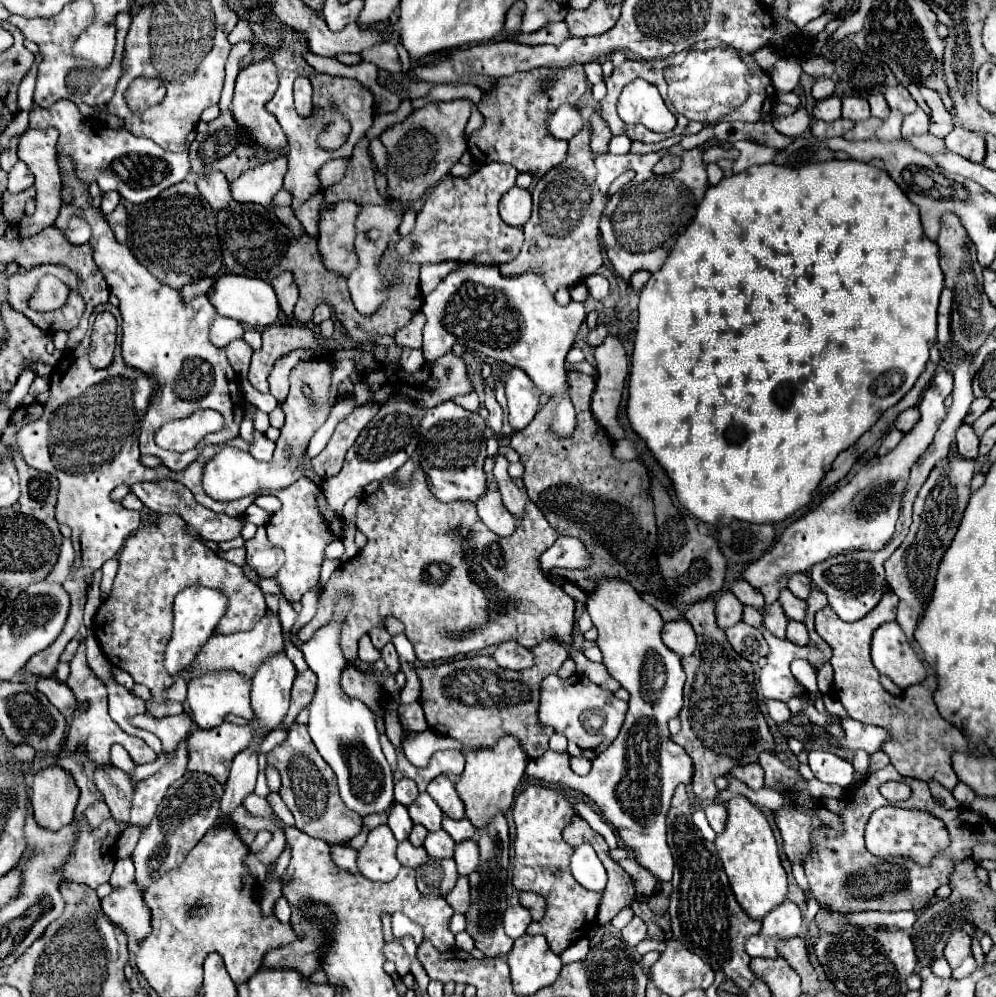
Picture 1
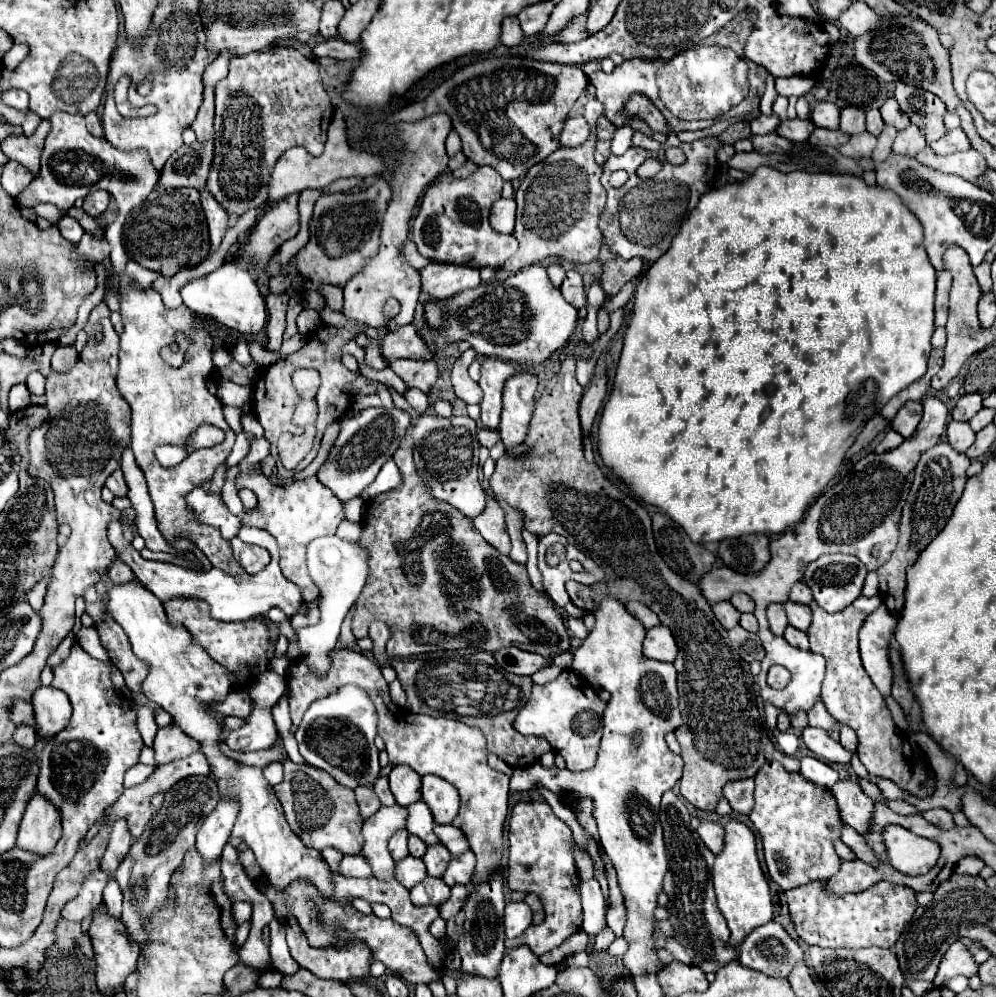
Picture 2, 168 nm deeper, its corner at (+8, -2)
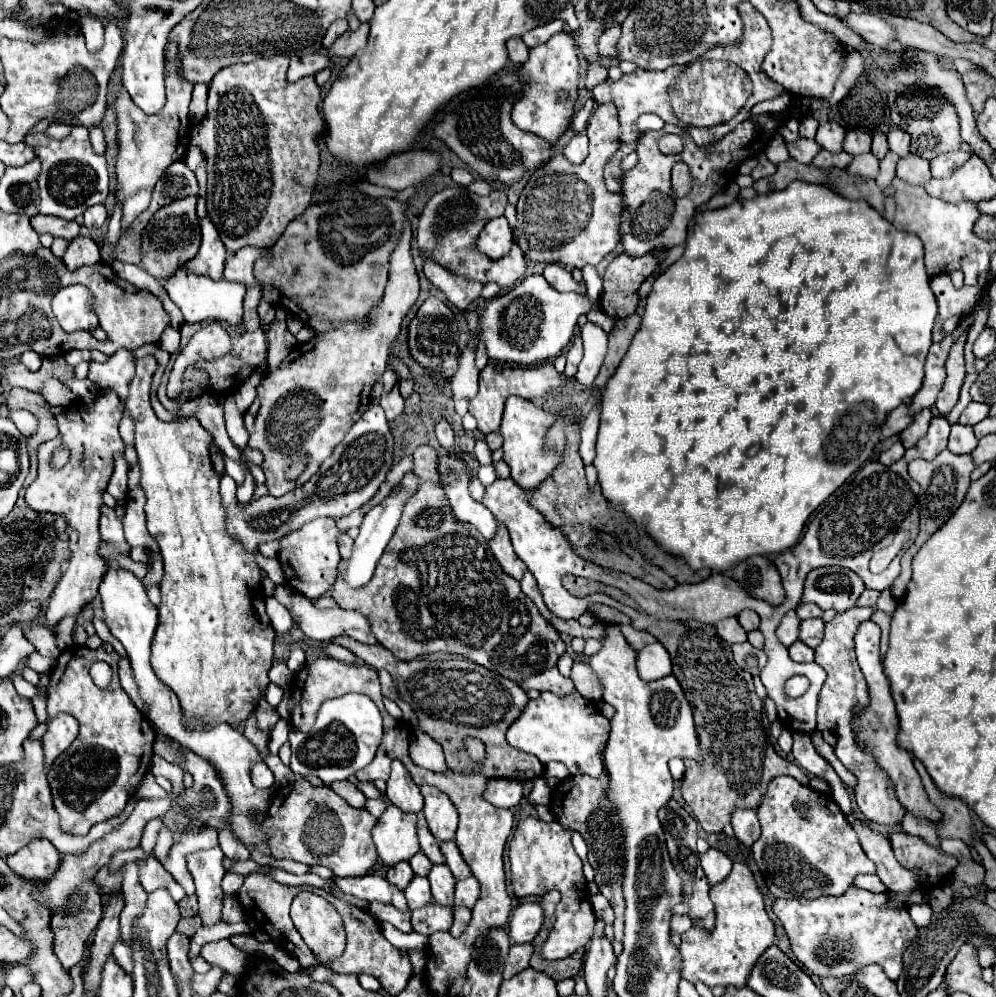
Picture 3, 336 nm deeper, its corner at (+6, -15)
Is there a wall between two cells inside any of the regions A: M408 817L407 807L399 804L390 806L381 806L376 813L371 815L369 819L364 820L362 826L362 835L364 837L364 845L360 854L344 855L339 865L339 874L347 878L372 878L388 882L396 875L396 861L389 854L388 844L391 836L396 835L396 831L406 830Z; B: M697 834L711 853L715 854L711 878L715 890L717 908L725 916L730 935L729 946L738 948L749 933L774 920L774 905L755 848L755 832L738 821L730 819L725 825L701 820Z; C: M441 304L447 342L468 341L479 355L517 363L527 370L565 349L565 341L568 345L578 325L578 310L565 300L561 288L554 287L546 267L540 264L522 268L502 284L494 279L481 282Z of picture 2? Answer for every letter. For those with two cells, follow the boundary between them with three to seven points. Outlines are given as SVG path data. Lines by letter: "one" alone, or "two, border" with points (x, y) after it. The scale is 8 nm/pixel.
A: two, border (359, 854), (371, 867), (373, 875)
B: two, border (723, 825), (723, 848), (716, 856)
C: one

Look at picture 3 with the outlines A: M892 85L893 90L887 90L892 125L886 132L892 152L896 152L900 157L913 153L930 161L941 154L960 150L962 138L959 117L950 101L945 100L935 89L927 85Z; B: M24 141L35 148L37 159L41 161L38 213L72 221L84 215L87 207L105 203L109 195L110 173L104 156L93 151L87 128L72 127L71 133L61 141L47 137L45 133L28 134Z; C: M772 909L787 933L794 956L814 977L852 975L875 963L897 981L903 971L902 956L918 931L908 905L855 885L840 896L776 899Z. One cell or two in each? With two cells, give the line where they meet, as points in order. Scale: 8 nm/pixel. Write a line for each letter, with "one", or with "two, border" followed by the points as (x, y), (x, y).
A: two, border (892, 125), (894, 124), (902, 128), (910, 136), (910, 152)
B: one
C: one

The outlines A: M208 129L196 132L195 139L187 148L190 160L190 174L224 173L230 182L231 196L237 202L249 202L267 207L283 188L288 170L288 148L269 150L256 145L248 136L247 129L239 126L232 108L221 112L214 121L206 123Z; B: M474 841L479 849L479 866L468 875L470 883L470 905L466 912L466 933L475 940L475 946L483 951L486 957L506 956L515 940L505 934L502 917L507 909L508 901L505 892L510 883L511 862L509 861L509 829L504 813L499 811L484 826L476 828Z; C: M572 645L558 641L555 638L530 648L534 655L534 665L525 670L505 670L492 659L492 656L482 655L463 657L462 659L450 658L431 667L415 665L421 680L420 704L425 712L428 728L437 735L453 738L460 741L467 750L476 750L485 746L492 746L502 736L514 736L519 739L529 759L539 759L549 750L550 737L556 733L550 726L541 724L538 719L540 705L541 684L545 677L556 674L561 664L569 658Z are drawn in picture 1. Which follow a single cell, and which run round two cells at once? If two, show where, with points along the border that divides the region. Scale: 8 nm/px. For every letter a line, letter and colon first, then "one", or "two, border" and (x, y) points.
A: two, border (287, 158), (279, 156), (274, 160), (248, 167), (230, 182)
B: one
C: one

